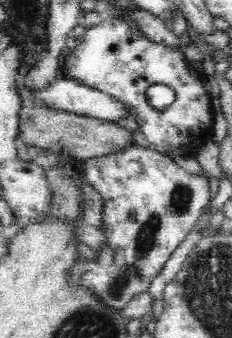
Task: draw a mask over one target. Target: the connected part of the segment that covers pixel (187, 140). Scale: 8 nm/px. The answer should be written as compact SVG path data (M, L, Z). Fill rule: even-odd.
M109 16L87 29L81 42L64 58L67 77L128 104L136 114L134 118L140 130L156 146L156 150L178 146L183 150L190 148L195 151L198 145L210 138L212 116L216 110L203 85L203 78L190 74L187 60L181 55L167 51L167 47L161 47L147 37L141 37L130 26L115 16ZM152 84L167 84L175 90L175 100L165 110L155 110L147 102L145 90Z

